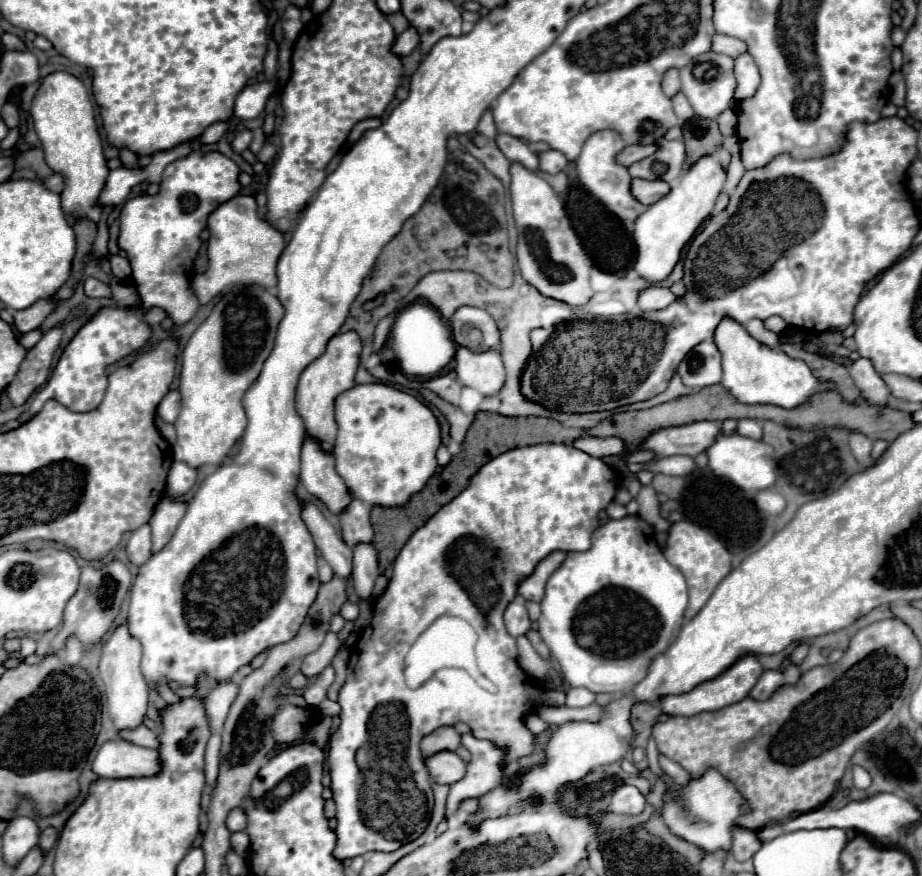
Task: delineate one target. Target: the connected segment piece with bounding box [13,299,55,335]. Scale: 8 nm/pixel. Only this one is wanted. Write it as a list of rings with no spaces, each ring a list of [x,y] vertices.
[[[45,299],[45,301],[37,301],[29,309],[15,311],[13,319],[15,319],[17,331],[23,335],[23,333],[29,333],[29,331],[37,329],[45,321],[45,317],[53,311],[53,307],[55,307],[53,305],[53,299]]]

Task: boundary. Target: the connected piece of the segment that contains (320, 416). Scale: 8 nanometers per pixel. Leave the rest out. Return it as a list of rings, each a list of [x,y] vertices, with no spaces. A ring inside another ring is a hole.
[[[355,331],[349,333],[339,333],[335,335],[325,353],[315,359],[303,373],[297,385],[297,413],[301,415],[305,423],[305,433],[309,439],[317,441],[323,451],[331,451],[337,435],[337,425],[335,425],[335,415],[333,415],[333,401],[339,393],[351,389],[355,385],[355,371],[359,365],[359,353],[361,353],[361,339]]]

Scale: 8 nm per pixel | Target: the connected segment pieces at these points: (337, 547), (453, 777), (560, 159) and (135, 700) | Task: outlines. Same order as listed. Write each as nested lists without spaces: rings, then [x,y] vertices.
[[[303,505],[303,521],[307,523],[317,549],[331,565],[337,577],[347,579],[353,573],[353,549],[337,535],[333,525],[313,505]]]
[[[453,751],[435,753],[433,757],[425,759],[425,765],[435,783],[451,785],[451,783],[457,783],[459,779],[463,779],[467,773],[467,763],[463,763],[463,759]]]
[[[545,151],[545,153],[539,153],[539,169],[545,171],[545,173],[559,173],[567,167],[567,157],[559,151]]]
[[[127,625],[117,627],[115,633],[109,637],[109,641],[103,645],[103,655],[101,655],[101,663],[99,663],[99,673],[107,687],[109,717],[117,731],[137,729],[139,725],[143,725],[143,719],[147,713],[149,691],[147,691],[147,683],[141,675],[139,661],[141,661],[141,643],[129,635]]]

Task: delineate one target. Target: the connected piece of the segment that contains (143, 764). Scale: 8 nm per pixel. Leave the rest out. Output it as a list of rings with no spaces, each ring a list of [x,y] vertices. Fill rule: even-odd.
[[[107,741],[93,759],[99,777],[153,777],[161,771],[157,749],[145,749],[129,741]]]

